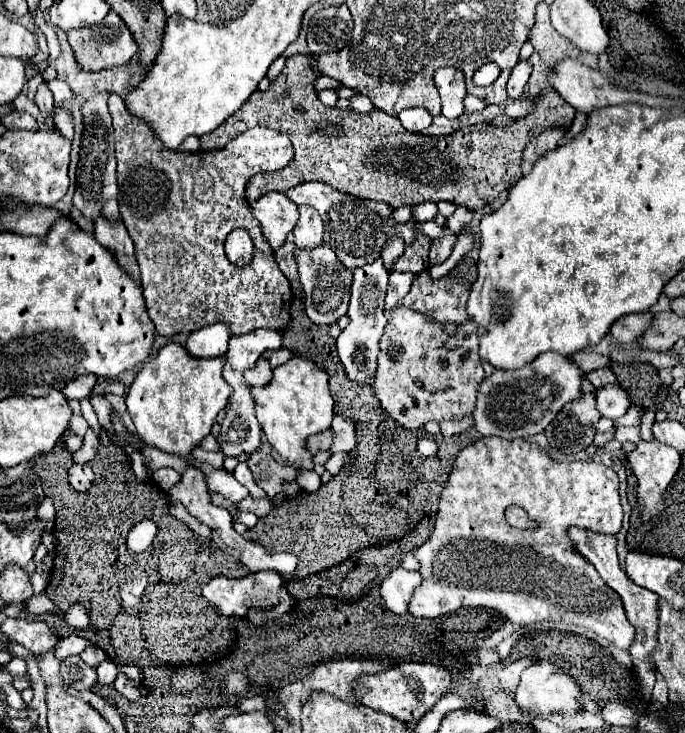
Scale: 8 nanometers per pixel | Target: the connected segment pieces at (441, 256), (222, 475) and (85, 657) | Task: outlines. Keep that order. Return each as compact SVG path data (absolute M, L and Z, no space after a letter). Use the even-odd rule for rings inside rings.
M444 227L442 235L438 239L434 239L430 245L430 259L428 259L430 265L444 263L450 257L454 243L456 243L456 233L452 233L448 227Z
M220 469L220 471L214 471L208 479L208 489L210 491L218 491L224 499L228 499L230 503L240 503L242 499L248 497L248 489L244 485L240 485L232 473Z
M86 647L82 653L80 653L82 661L88 663L90 667L96 667L98 663L102 663L102 659L106 659L106 653L100 649L100 647Z

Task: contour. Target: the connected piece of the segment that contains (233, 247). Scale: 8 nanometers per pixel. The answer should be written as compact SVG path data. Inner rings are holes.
M234 229L228 233L226 257L230 263L234 263L238 267L248 265L252 259L252 251L254 251L254 245L252 245L252 241L248 241L248 233L244 229Z

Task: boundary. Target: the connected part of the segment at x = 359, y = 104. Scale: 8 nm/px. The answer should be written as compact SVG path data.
M356 95L356 97L352 97L350 101L352 101L352 109L358 111L358 113L364 113L364 115L368 115L370 111L376 109L374 103L372 103L366 95Z

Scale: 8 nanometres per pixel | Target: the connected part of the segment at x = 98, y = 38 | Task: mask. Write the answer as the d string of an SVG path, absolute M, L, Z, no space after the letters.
M110 11L104 17L104 21L98 25L84 27L84 29L72 29L68 33L68 41L76 53L80 67L84 67L84 69L106 69L106 67L114 67L114 65L126 65L138 53L134 37L130 35L128 27L122 23L118 13L114 13L114 11Z

